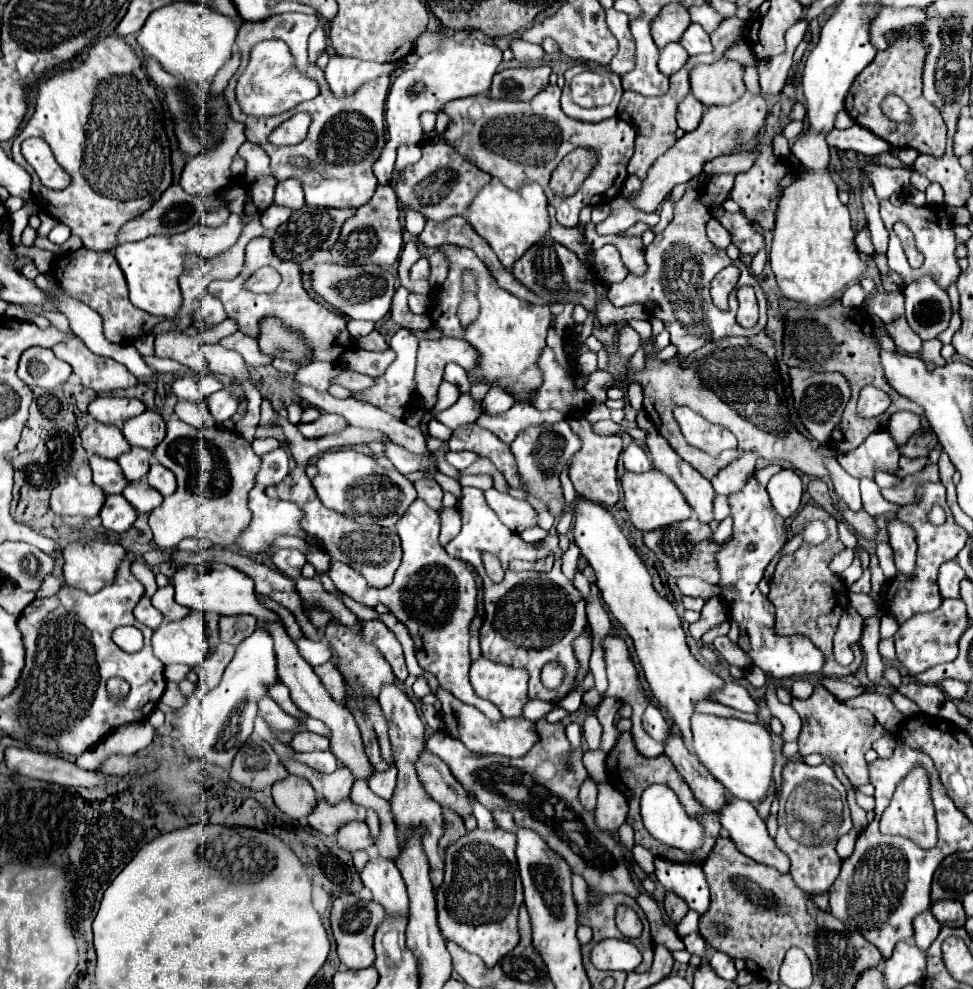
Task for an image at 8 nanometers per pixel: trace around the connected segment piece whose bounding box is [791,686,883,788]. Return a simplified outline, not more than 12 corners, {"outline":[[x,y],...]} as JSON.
{"outline":[[823,686],[793,698],[799,754],[837,762],[855,788],[869,784],[865,752],[883,736],[865,708]]}

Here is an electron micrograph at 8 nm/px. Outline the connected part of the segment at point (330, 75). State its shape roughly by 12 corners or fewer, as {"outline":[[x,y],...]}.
{"outline":[[331,54],[325,78],[333,94],[353,94],[397,64]]}

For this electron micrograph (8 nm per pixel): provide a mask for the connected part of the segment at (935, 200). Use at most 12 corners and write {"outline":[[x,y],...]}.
{"outline":[[929,184],[925,190],[927,205],[943,205],[943,188]]}

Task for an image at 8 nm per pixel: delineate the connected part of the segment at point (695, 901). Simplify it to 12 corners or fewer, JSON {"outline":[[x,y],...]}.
{"outline":[[655,858],[663,888],[707,910],[709,888],[701,864]]}

